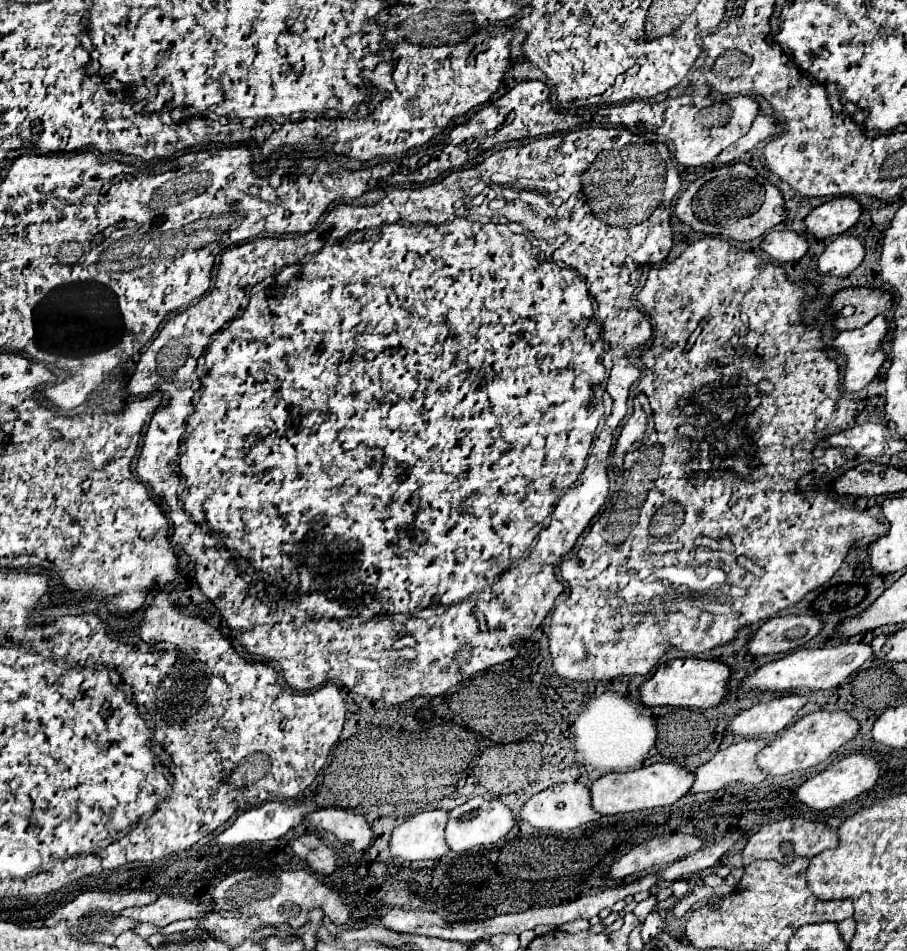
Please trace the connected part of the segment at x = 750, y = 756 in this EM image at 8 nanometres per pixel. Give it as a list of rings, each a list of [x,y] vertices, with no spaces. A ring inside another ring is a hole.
[[[744,740],[718,752],[710,762],[696,768],[696,782],[692,792],[722,790],[736,782],[758,784],[768,774],[756,764],[758,752],[768,746],[768,740]]]

